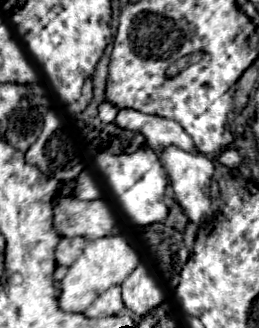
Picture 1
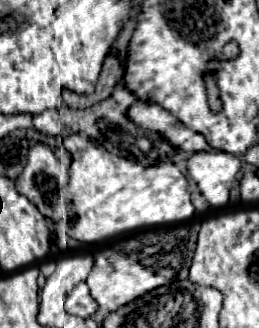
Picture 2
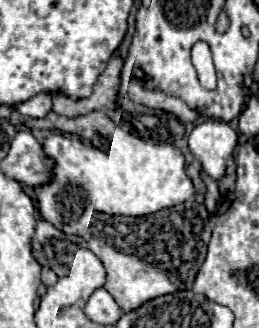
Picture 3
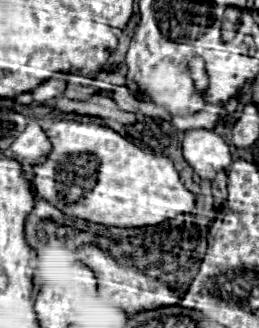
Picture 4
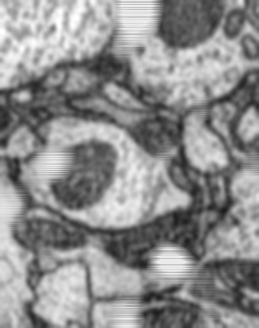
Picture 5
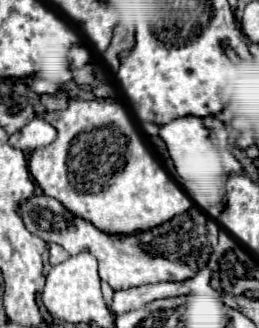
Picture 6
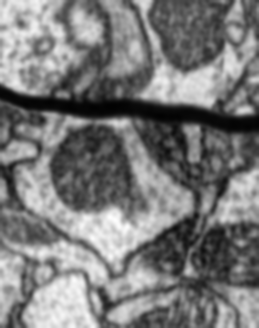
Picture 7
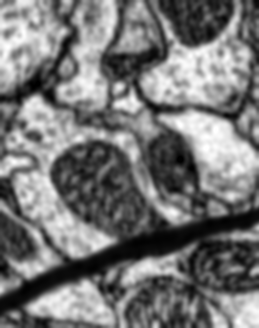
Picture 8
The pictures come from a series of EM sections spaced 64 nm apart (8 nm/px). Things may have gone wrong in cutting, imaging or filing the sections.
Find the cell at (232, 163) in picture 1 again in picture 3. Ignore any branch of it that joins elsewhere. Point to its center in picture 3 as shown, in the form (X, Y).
(252, 119)

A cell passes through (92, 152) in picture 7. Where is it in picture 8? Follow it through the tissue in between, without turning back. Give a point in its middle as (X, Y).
(98, 194)

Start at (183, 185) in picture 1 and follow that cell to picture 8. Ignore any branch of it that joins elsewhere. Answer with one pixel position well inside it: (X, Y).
(230, 165)

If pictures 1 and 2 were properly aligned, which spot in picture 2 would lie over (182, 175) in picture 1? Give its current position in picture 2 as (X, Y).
(204, 178)

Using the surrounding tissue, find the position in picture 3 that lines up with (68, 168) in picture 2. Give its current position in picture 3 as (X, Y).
(62, 173)

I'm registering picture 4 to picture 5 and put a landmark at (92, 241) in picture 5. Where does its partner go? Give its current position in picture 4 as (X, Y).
(92, 240)

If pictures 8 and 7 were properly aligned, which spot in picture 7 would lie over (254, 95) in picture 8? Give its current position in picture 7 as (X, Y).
(247, 80)

